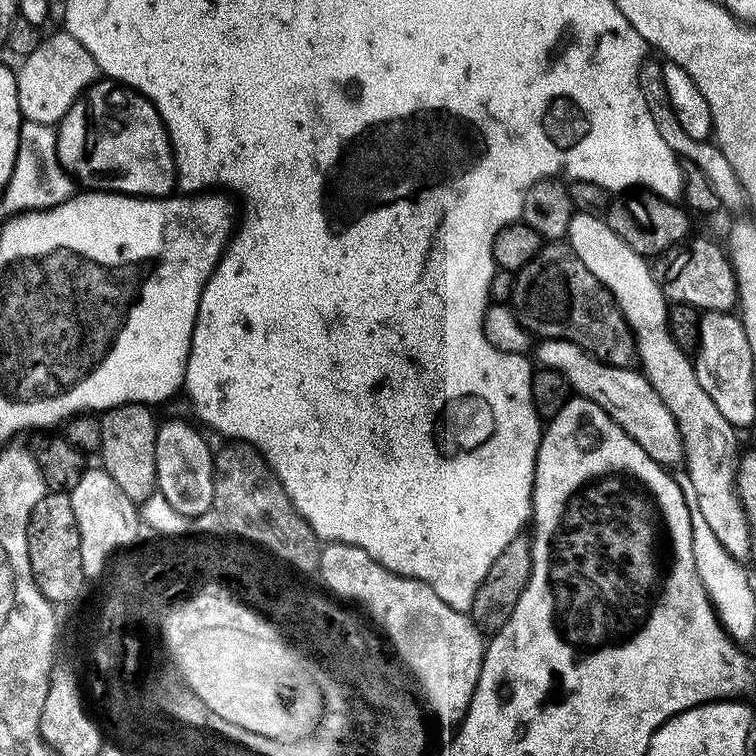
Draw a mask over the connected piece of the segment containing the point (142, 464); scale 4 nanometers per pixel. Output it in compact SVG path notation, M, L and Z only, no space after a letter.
M119 404L100 416L102 446L99 463L106 474L118 482L118 490L133 502L141 502L156 492L156 429L158 419L146 404Z

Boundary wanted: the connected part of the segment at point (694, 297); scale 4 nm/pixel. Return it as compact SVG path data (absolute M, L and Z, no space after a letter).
M691 240L673 247L663 257L664 277L661 275L658 283L664 298L676 306L700 308L701 313L727 313L734 304L734 277L725 249L708 240Z

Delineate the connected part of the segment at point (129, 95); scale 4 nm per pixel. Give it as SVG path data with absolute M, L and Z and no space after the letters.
M100 78L88 92L78 99L56 128L56 154L58 164L88 190L119 192L122 196L164 198L171 188L177 187L176 160L172 156L172 143L160 121L158 110L147 97L140 96L125 84Z

